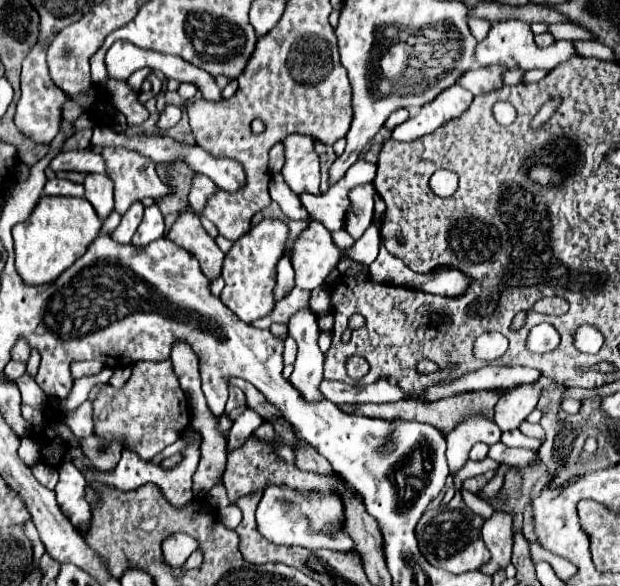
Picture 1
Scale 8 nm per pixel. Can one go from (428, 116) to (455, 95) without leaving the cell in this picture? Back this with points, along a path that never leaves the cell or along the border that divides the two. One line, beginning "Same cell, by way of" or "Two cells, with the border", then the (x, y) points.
Same cell, by way of (433, 119)

